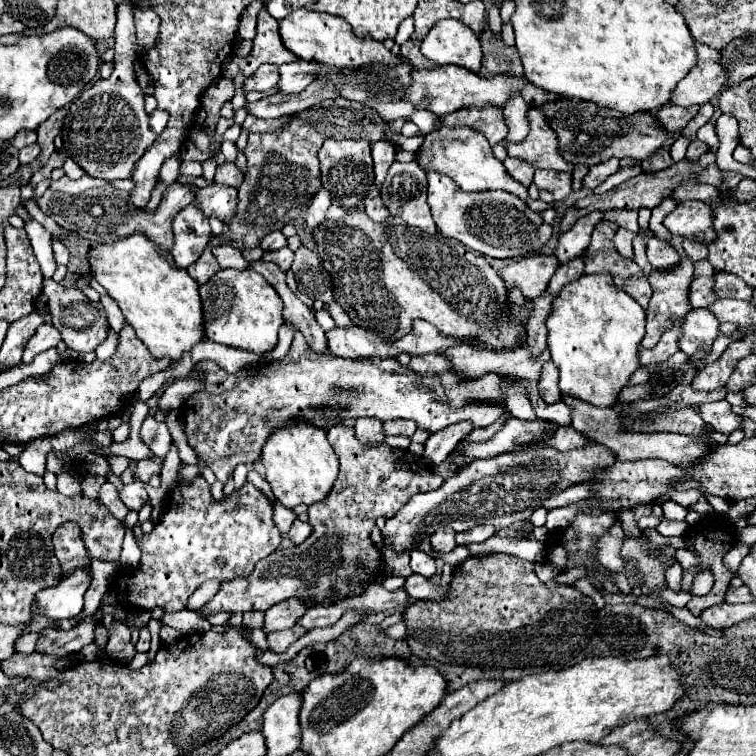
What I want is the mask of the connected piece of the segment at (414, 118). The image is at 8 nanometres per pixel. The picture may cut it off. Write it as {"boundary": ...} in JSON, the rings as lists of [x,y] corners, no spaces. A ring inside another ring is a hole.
{"boundary":[[[414,111],[414,113],[412,113],[412,115],[408,115],[406,119],[408,119],[408,121],[412,121],[412,123],[416,123],[416,125],[420,127],[420,131],[422,131],[422,133],[430,133],[430,131],[434,131],[436,127],[440,127],[438,115],[430,113],[430,111]]]}

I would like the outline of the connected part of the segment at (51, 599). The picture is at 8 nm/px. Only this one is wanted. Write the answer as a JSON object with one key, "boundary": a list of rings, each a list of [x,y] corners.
{"boundary":[[[88,569],[76,571],[74,575],[62,579],[56,587],[40,591],[34,599],[34,609],[48,619],[68,619],[82,611],[84,593],[92,581]]]}

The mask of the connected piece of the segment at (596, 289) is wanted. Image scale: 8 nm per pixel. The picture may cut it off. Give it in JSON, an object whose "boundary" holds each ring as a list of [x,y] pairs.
{"boundary":[[[584,273],[578,281],[566,283],[546,319],[548,349],[560,367],[560,391],[596,407],[612,407],[620,389],[640,367],[638,345],[644,323],[646,311],[614,285],[610,273]]]}

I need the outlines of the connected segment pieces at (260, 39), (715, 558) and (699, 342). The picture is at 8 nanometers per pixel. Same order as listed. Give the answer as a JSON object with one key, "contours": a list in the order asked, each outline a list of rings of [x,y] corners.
{"contours":[[[[262,9],[258,13],[258,25],[256,25],[256,37],[254,37],[252,53],[244,59],[230,55],[228,63],[224,63],[224,67],[222,67],[222,73],[242,71],[246,77],[246,75],[252,75],[252,71],[256,71],[264,63],[281,65],[296,61],[296,59],[298,57],[294,53],[290,53],[280,39],[278,21],[274,17],[270,17],[266,9]]],[[[708,513],[708,515],[702,517],[700,523],[690,525],[690,527],[686,529],[684,537],[688,539],[690,551],[696,553],[696,555],[700,557],[700,565],[690,567],[690,569],[684,569],[684,575],[682,575],[682,589],[684,589],[684,591],[690,591],[692,581],[694,581],[694,577],[696,577],[696,573],[702,571],[702,567],[710,567],[712,573],[714,573],[714,587],[712,587],[712,591],[710,591],[708,595],[704,595],[704,597],[692,597],[692,599],[688,601],[688,605],[686,605],[686,609],[688,609],[690,613],[694,613],[696,617],[700,617],[700,613],[702,613],[704,609],[708,609],[708,607],[712,607],[712,605],[720,605],[720,603],[724,601],[724,593],[726,593],[726,589],[728,589],[730,579],[734,577],[734,573],[724,565],[722,559],[724,559],[724,555],[734,547],[736,535],[734,535],[734,531],[732,531],[732,527],[730,527],[728,521],[724,521],[724,519],[718,517],[718,515]]],[[[706,309],[690,311],[684,323],[680,325],[682,329],[682,335],[678,339],[680,351],[684,351],[686,355],[694,355],[702,347],[710,347],[718,337],[718,325],[720,325],[718,319],[710,311]]]]}

